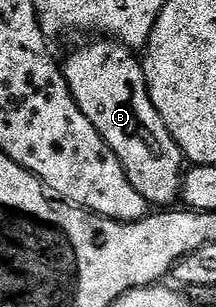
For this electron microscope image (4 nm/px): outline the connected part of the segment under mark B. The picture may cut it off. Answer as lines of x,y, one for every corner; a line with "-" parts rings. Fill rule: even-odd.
110,37
96,39
96,43
77,48
67,60
62,60
63,80
81,113
117,157
129,185
152,208
170,208
174,204
171,202
181,195
185,174
183,150
175,144
149,97
140,56

